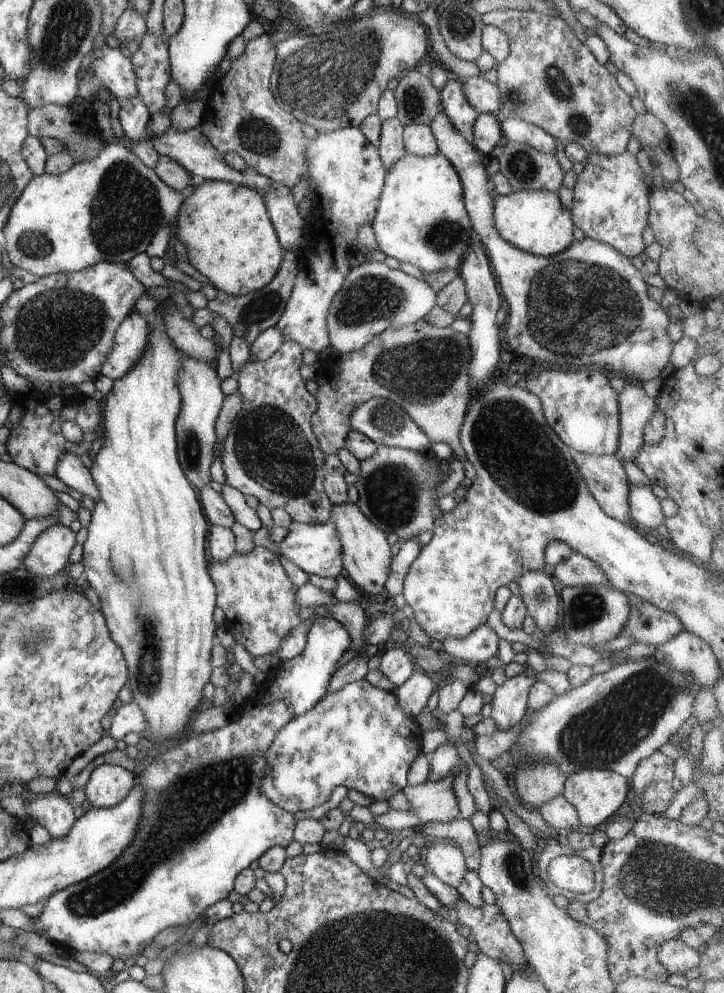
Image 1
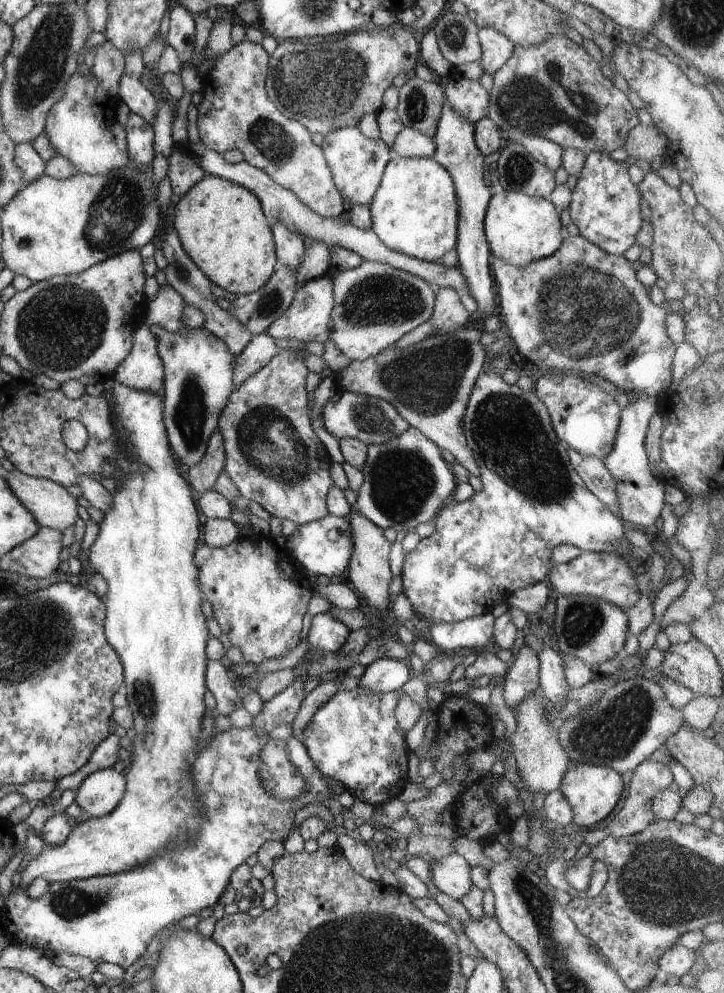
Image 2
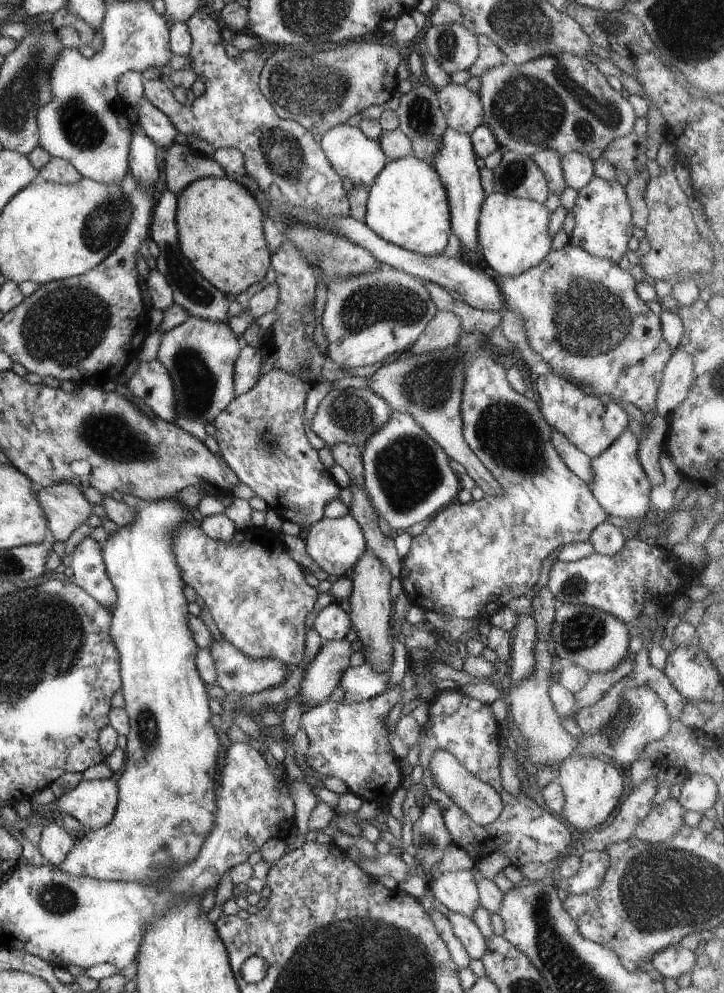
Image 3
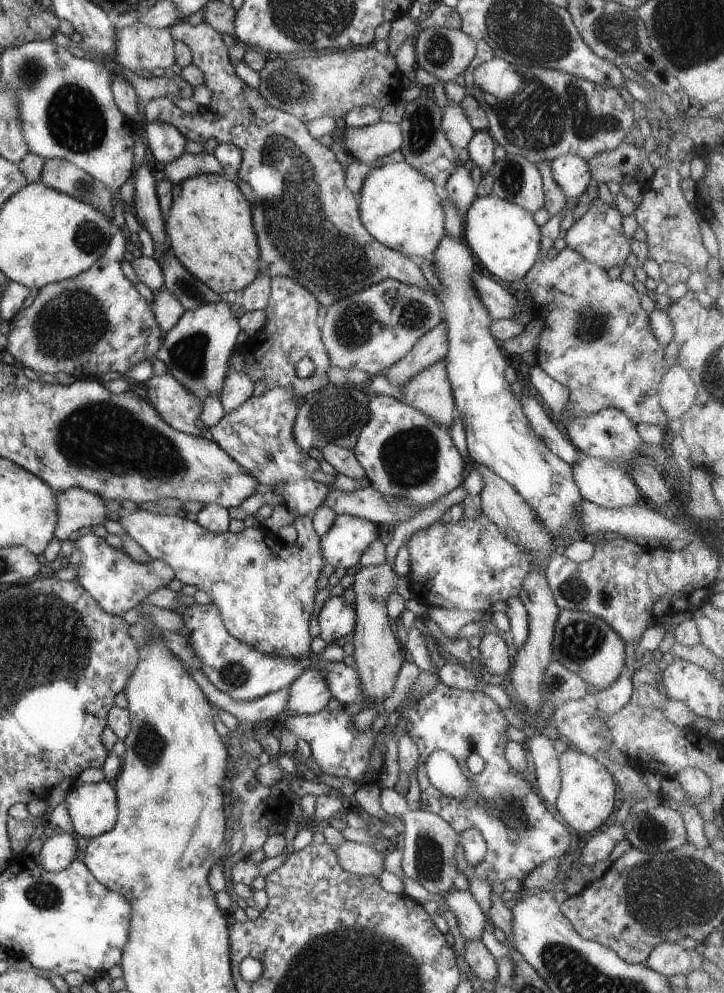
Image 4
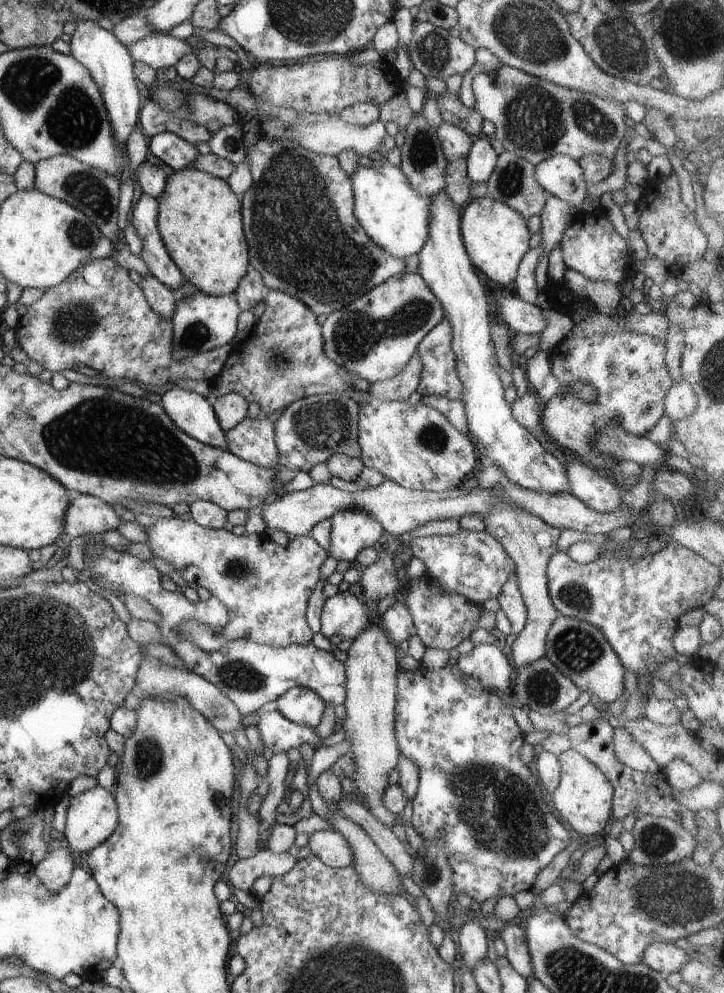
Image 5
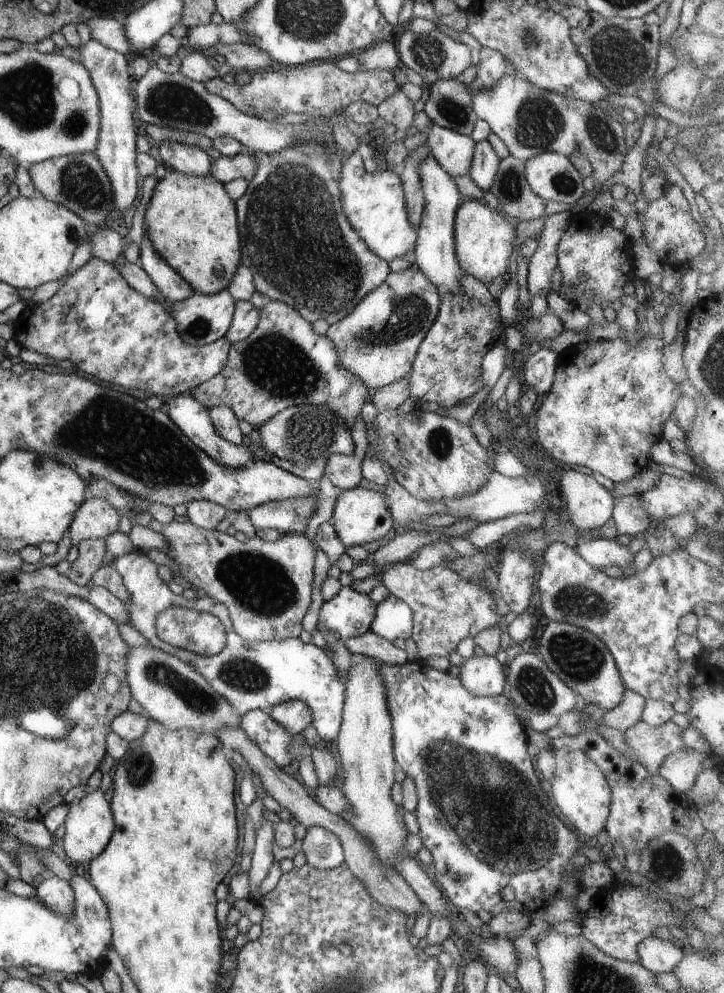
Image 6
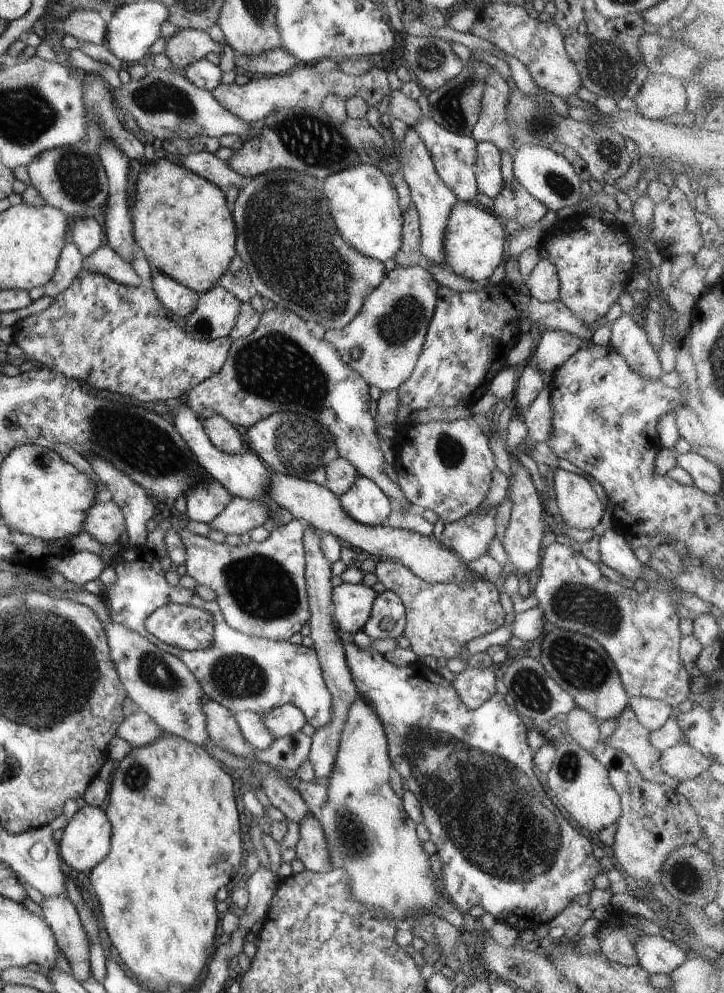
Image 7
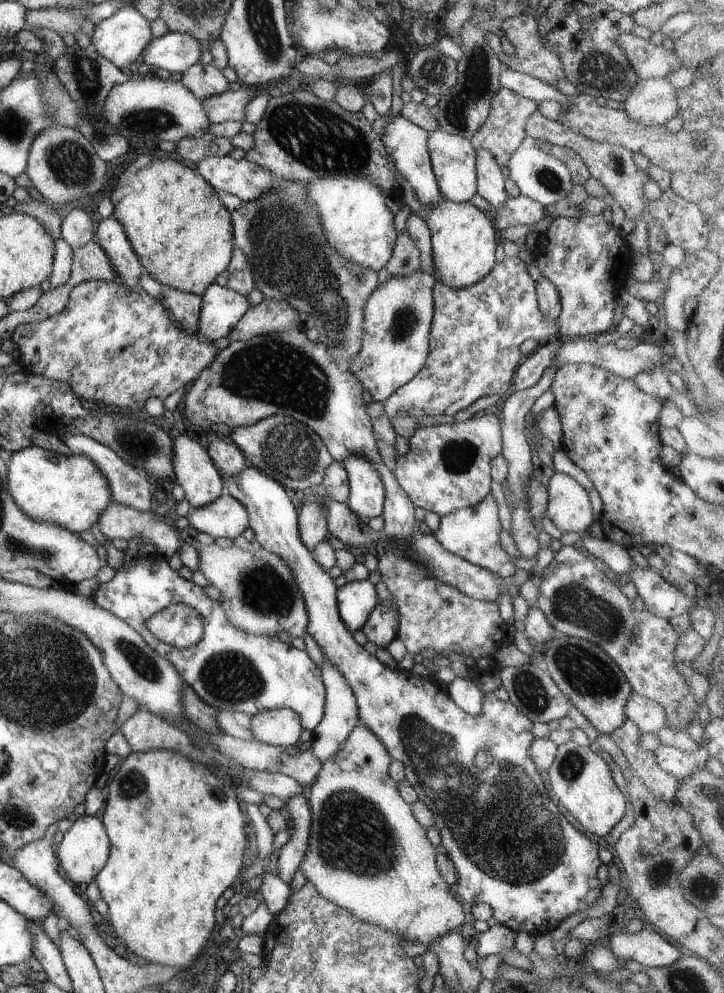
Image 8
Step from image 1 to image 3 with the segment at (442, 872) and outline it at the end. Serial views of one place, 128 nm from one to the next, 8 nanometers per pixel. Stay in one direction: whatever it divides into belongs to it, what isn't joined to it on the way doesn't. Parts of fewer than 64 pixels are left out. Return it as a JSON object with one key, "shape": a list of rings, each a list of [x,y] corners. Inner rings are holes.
{"shape":[[[474,869],[436,873],[427,883],[428,892],[450,912],[462,914],[472,920],[472,914],[480,906],[474,873]]]}

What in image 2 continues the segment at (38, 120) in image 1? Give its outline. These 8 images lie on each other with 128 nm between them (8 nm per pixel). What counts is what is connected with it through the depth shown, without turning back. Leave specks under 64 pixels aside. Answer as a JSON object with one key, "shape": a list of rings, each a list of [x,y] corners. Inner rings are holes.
{"shape":[[[91,68],[86,75],[76,70],[70,81],[64,88],[64,96],[48,111],[44,127],[56,155],[67,158],[78,173],[92,176],[108,176],[112,170],[124,168],[129,160],[126,130],[116,119],[116,107],[121,101],[116,97],[112,100],[102,84],[98,84]]]}

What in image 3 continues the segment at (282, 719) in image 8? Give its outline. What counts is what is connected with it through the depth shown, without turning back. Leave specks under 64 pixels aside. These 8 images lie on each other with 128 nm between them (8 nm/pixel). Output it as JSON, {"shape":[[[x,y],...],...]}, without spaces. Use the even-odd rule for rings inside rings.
{"shape":[[[344,639],[327,642],[308,664],[296,697],[305,708],[324,704],[339,686],[344,670],[350,666],[350,655],[354,652],[350,644]]]}

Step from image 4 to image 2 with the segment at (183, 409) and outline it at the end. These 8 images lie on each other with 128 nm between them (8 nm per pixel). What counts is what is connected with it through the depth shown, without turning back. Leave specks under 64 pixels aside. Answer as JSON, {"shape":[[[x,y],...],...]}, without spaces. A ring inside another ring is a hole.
{"shape":[[[146,323],[138,325],[132,338],[134,346],[118,364],[113,380],[138,392],[164,396],[164,366],[158,352],[158,340]]]}

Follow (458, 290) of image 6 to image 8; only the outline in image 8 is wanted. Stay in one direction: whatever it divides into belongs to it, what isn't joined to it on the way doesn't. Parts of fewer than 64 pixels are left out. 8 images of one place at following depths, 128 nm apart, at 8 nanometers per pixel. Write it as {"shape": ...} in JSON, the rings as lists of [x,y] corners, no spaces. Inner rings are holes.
{"shape":[[[401,114],[387,121],[388,125],[384,130],[384,134],[381,135],[381,139],[388,156],[392,158],[397,171],[402,174],[403,178],[410,183],[410,186],[416,192],[418,202],[422,206],[436,206],[445,196],[442,196],[442,192],[438,188],[438,182],[436,182],[436,177],[431,167],[428,148],[429,132],[412,124],[410,120],[404,118]]]}

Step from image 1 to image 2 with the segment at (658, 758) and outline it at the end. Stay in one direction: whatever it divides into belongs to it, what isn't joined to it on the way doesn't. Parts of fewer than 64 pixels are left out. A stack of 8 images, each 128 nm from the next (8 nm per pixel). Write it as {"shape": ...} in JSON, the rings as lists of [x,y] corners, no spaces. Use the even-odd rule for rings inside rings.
{"shape":[[[650,758],[644,760],[638,768],[633,770],[633,776],[629,782],[629,798],[626,798],[622,810],[620,810],[612,820],[609,820],[606,826],[596,826],[592,829],[583,831],[583,845],[592,848],[607,836],[612,835],[618,838],[628,837],[648,828],[648,826],[655,821],[654,812],[652,812],[652,798],[661,790],[668,789],[672,782],[673,776],[670,774],[668,765],[662,762],[654,762],[654,760],[650,760]]]}

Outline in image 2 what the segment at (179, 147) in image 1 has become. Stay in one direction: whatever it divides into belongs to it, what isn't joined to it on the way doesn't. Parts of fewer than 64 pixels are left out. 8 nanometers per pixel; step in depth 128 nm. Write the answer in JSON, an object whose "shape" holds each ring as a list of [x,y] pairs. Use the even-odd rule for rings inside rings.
{"shape":[[[187,141],[182,147],[196,160],[196,164],[206,170],[206,174],[210,176],[218,176],[228,182],[239,184],[244,188],[250,190],[256,195],[256,198],[260,200],[260,206],[262,212],[268,220],[270,226],[282,222],[290,232],[294,234],[300,234],[302,238],[311,238],[314,241],[325,242],[331,246],[341,246],[342,248],[351,250],[359,254],[364,261],[379,262],[386,264],[386,266],[392,266],[396,270],[403,270],[408,274],[418,276],[422,280],[429,282],[431,285],[438,285],[440,288],[452,288],[452,290],[459,290],[467,293],[468,286],[466,286],[466,278],[462,274],[462,270],[458,266],[444,266],[442,262],[424,262],[424,260],[418,260],[418,258],[412,258],[402,252],[396,252],[396,250],[390,250],[371,228],[356,228],[354,224],[346,217],[346,212],[342,212],[340,216],[324,217],[316,214],[313,210],[310,210],[306,204],[300,202],[298,197],[289,190],[278,186],[271,176],[268,176],[266,172],[258,170],[250,166],[246,161],[239,162],[238,164],[228,164],[222,154],[214,152],[212,148],[208,148],[204,143],[198,142],[193,144]]]}

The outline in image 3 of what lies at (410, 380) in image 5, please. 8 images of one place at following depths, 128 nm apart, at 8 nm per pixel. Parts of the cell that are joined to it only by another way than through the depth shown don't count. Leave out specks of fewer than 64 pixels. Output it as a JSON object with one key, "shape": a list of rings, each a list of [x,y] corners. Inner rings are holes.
{"shape":[[[437,311],[436,316],[428,323],[424,333],[407,351],[410,356],[418,356],[424,352],[446,350],[460,340],[463,328],[461,320],[452,312]]]}

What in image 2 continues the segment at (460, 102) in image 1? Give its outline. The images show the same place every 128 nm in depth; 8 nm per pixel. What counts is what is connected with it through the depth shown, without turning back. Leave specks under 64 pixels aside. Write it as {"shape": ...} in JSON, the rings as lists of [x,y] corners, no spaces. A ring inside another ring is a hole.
{"shape":[[[444,103],[442,108],[442,114],[440,114],[440,120],[438,120],[438,126],[436,134],[434,134],[434,144],[437,148],[434,150],[434,156],[432,158],[442,164],[448,174],[452,175],[454,180],[454,188],[456,188],[456,198],[458,198],[458,240],[456,240],[456,254],[457,263],[456,266],[462,270],[464,278],[466,278],[466,286],[468,286],[467,293],[474,298],[477,302],[477,317],[484,321],[488,316],[493,313],[497,313],[497,297],[496,290],[494,290],[494,280],[492,280],[492,272],[490,272],[491,252],[488,246],[488,241],[484,232],[484,218],[485,212],[492,194],[490,194],[490,187],[484,182],[484,157],[475,143],[474,138],[475,124],[472,124],[468,118],[464,118],[462,114],[456,114],[454,108]]]}

